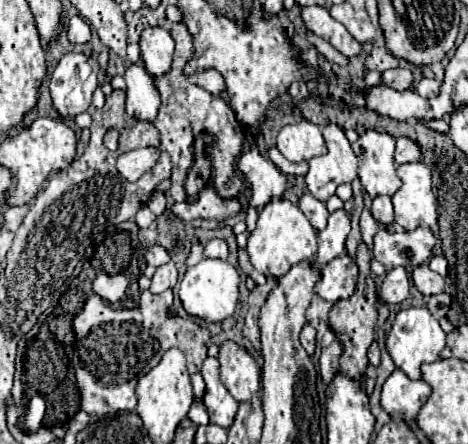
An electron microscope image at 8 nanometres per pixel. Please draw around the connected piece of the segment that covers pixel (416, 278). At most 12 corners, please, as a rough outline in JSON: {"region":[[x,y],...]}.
{"region":[[428,268],[412,270],[412,282],[424,296],[444,292],[444,278]]}

